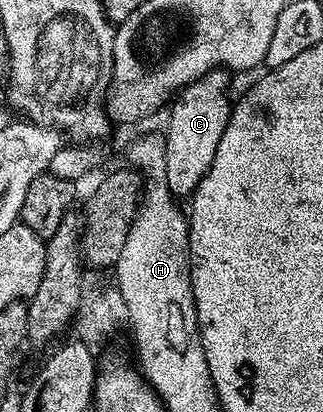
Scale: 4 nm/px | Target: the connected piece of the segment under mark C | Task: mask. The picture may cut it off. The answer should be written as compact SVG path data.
M225 69L210 70L180 89L167 109L168 129L162 139L164 180L177 198L191 197L214 160L218 142L222 140L222 130L226 130L226 122L230 122L232 113L234 96L228 93L232 88L231 78Z

